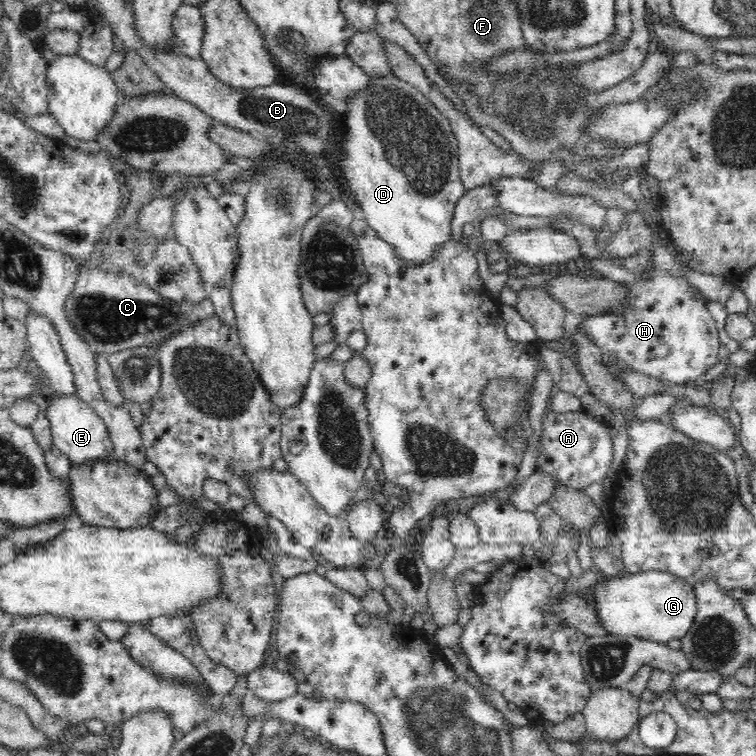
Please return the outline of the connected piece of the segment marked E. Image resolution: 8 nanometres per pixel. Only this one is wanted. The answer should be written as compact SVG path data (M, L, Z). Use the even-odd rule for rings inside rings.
M56 394L46 400L44 417L50 421L53 444L73 464L89 464L90 460L107 459L114 453L104 421L76 394Z

